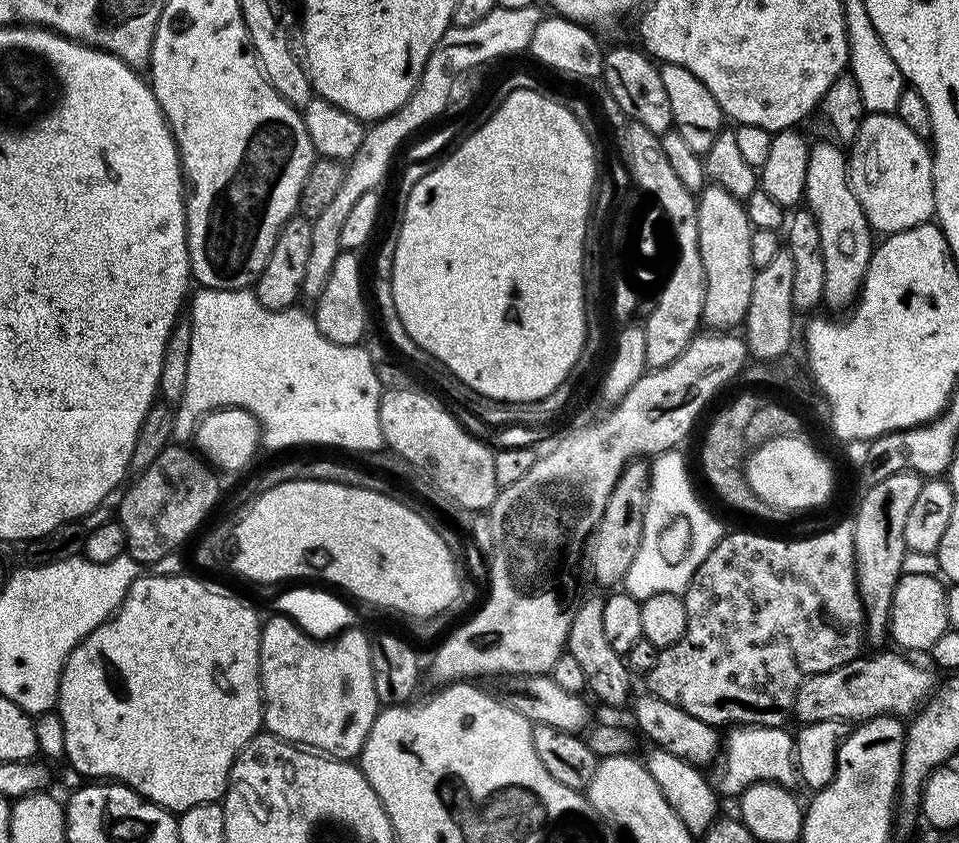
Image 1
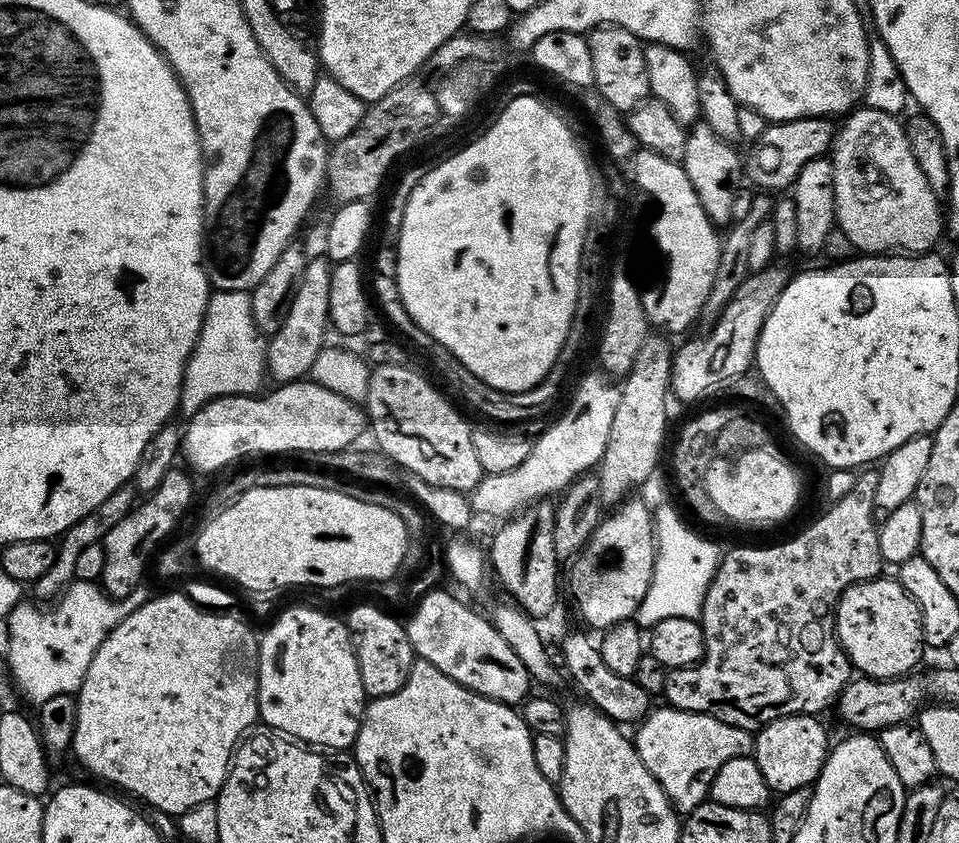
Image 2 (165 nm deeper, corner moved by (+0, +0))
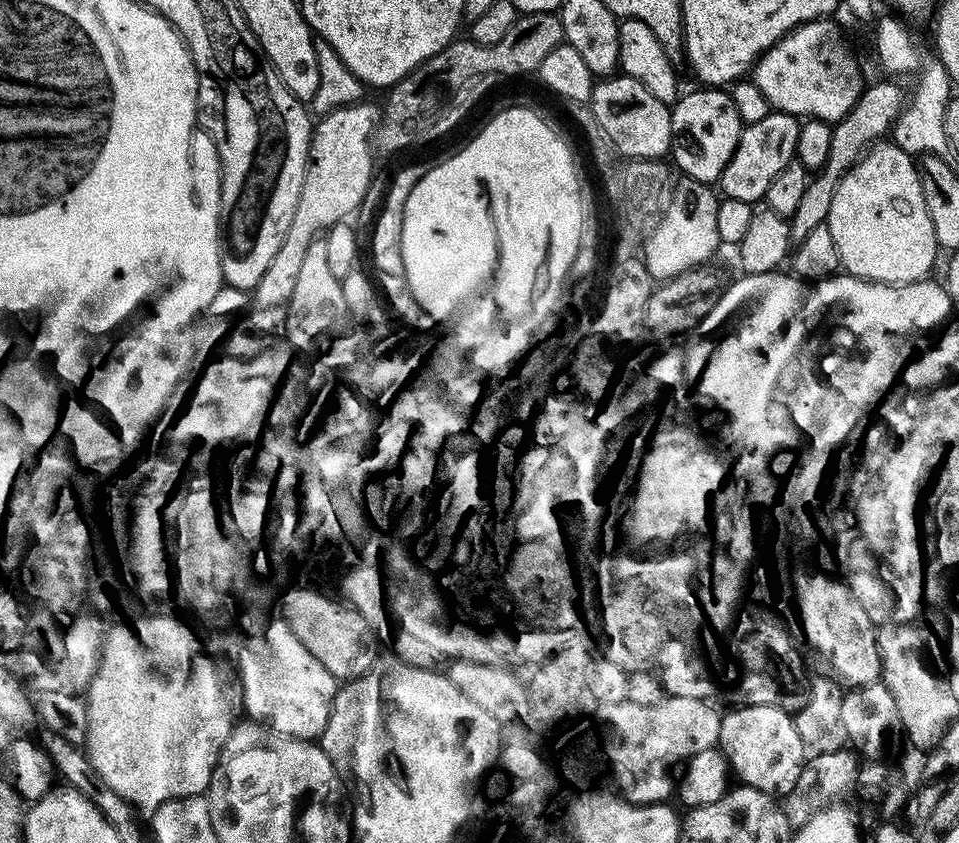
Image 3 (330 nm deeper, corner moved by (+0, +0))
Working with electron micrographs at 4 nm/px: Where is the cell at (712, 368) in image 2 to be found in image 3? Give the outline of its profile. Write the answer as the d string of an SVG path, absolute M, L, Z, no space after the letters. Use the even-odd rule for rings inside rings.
M884 78L881 84L869 83L858 102L842 119L835 121L832 137L830 138L830 152L823 168L819 169L809 179L806 190L802 190L802 198L798 201L798 210L788 220L790 238L793 245L802 243L810 234L810 230L827 221L830 214L830 202L834 202L834 190L844 173L864 155L866 149L873 142L880 142L891 133L893 124L899 118L901 109L905 105L906 92L903 92L891 79Z

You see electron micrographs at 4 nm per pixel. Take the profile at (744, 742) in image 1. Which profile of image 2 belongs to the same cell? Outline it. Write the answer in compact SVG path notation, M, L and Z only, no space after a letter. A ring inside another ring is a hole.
M653 707L635 729L636 753L677 813L687 814L709 799L718 770L730 758L752 756L754 736L749 729L730 726L713 716L663 707Z

